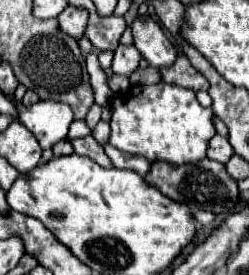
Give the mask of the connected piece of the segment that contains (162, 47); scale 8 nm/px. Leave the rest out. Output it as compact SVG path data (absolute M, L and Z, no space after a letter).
M137 17L131 23L131 29L133 29L135 47L141 51L143 59L147 59L147 63L151 67L163 69L163 67L171 67L173 65L173 61L177 57L177 49L165 37L161 27L151 17L147 17L145 21L141 17Z

